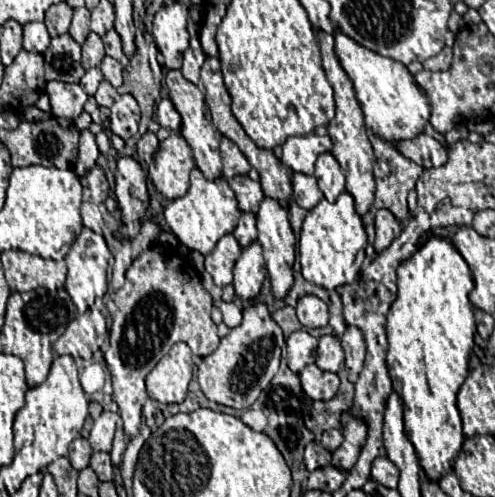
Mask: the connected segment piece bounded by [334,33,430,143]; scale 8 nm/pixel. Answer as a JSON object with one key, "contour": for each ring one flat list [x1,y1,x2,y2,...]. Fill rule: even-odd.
{"contour":[[336,33,334,39,336,39,336,47,334,47,336,57,342,69,348,73,350,81,354,83,356,99,364,111,366,127,370,127,378,137,388,139,388,143,420,135,430,119,430,105,428,105,428,97,414,81,410,71,394,59,382,57,374,51,368,51,366,47,360,47,356,41,348,39,346,35]]}

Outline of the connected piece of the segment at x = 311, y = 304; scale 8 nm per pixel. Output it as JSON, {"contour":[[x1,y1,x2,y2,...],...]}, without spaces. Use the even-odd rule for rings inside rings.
{"contour":[[306,295,298,301,296,307,298,319,304,327,326,327,328,325,328,305,322,299,316,299,314,295]]}

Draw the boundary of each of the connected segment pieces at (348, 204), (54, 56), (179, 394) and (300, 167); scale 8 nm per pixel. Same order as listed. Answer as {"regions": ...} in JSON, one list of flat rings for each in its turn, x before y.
{"regions":[[[344,191,334,203,322,199,314,209,308,211,300,231,298,251,304,279,324,289,336,289,340,285,354,283,356,275,360,273,360,265,364,263,366,245,368,245,366,229,362,217,354,207,352,195]],[[66,33,52,39,48,51,44,53,46,81,80,83,84,67,80,63,80,45]],[[176,343,146,377,146,391,158,403,182,403,192,379,194,361,186,343]],[[302,135,302,137,288,137,282,145,282,165,292,169,294,173,314,175,314,163,320,153,332,149,332,141,328,135]]]}

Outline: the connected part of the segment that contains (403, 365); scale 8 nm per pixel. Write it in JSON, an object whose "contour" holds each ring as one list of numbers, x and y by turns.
{"contour":[[440,237,428,239,424,247,398,267,398,297,388,313,388,371,394,381,394,391,400,395,404,405,404,431,416,449,420,467,432,481,438,481,442,475,452,471,452,461,464,443,456,395,468,375,468,359,474,347,474,305,468,299,472,287,472,273,452,243]]}

